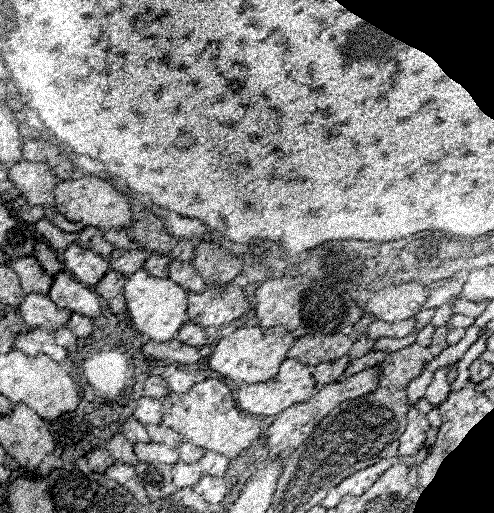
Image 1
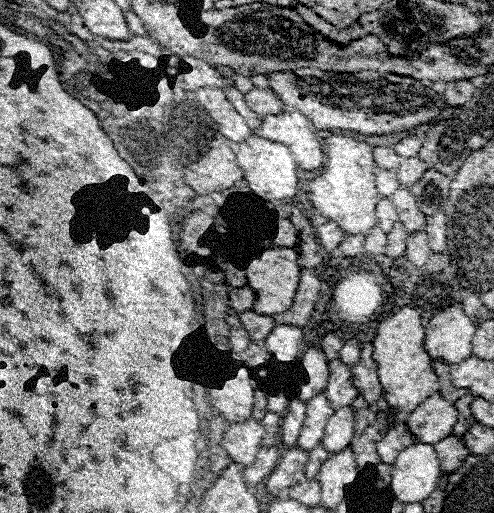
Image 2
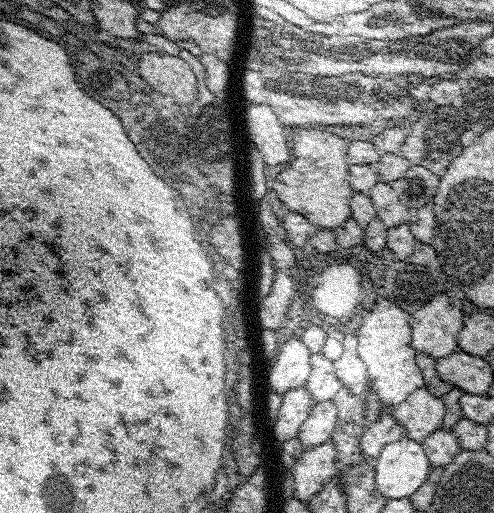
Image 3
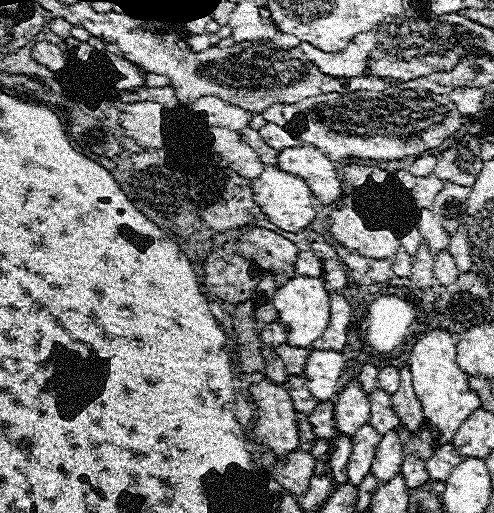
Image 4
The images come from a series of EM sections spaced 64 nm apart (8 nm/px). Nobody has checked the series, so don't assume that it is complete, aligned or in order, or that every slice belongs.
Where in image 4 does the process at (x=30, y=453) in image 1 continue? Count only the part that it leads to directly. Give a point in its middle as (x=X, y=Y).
(x=483, y=350)

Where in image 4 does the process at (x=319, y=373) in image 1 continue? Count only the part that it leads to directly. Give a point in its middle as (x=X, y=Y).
(x=277, y=137)

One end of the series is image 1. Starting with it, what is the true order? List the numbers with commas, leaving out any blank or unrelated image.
1, 3, 2, 4

